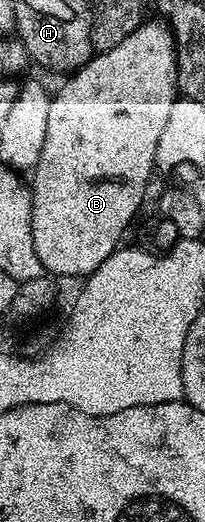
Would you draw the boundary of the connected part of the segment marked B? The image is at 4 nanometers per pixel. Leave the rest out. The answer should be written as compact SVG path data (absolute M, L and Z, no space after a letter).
M144 21L140 27L134 29L124 41L115 45L109 51L93 54L92 59L67 76L68 79L60 87L60 92L50 98L50 109L46 113L46 137L42 141L42 153L38 157L38 165L30 179L32 188L32 236L34 237L34 253L38 253L38 261L42 261L45 272L49 276L80 275L87 277L95 271L121 246L120 238L124 230L132 223L132 218L140 211L144 203L144 194L148 191L148 182L152 179L152 171L156 167L156 150L158 137L161 136L170 118L172 103L178 98L178 84L176 82L176 41L171 27L167 22L150 23Z

